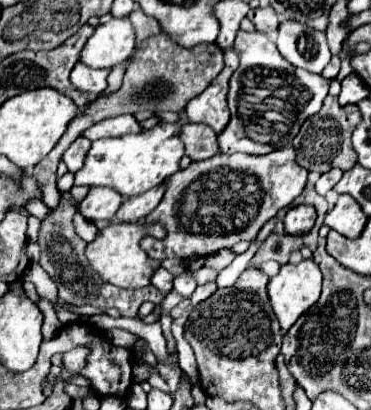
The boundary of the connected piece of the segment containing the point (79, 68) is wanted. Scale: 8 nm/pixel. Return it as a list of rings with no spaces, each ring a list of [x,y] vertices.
[[[77,62],[77,66],[75,66],[73,72],[71,72],[71,82],[73,82],[73,86],[75,86],[77,90],[87,92],[87,94],[91,94],[91,96],[97,96],[97,94],[101,94],[101,92],[105,90],[109,72],[111,72],[109,68],[97,70],[97,68],[85,66],[83,62]]]

